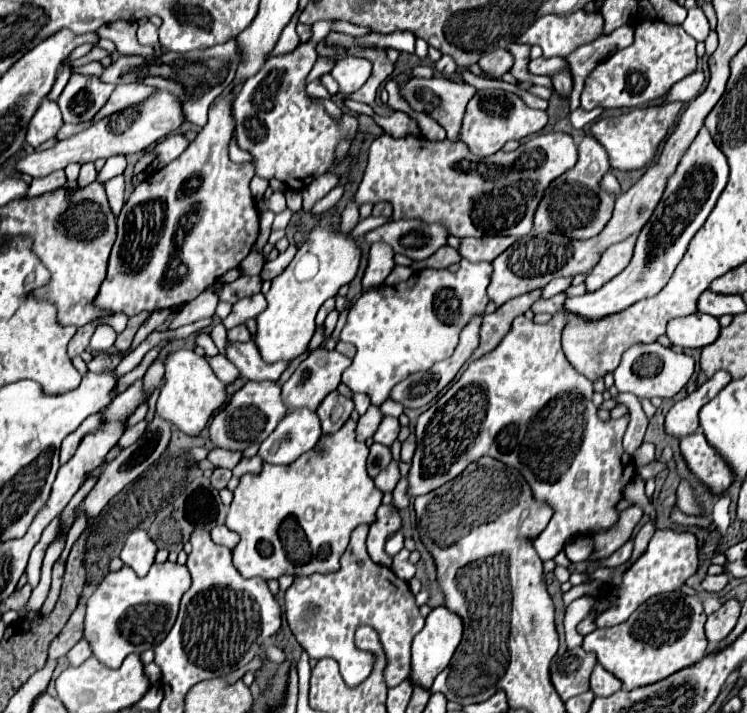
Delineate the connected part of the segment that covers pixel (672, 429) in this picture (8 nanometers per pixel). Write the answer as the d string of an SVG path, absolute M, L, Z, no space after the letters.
M719 371L709 381L705 381L699 389L689 393L685 399L677 401L665 417L665 433L677 439L695 433L699 429L699 409L707 401L711 401L729 381L731 381L731 375L727 375L725 371Z

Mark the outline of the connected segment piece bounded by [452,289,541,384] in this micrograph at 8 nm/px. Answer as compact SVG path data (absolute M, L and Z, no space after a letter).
M535 289L535 291L527 293L527 295L519 295L519 297L511 299L511 301L507 301L505 305L497 307L495 313L485 315L483 325L481 325L481 343L479 343L477 351L473 353L473 357L461 367L452 384L461 377L470 362L479 359L485 353L489 353L491 349L495 349L501 343L501 339L507 335L513 319L523 315L539 297L541 297L541 289Z

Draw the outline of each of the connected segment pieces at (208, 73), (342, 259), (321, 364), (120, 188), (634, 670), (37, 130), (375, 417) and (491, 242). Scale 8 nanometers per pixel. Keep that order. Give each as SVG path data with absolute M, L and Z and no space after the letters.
M235 39L223 43L223 45L213 45L203 51L191 51L191 53L175 53L167 51L157 57L119 57L113 61L105 73L101 75L103 81L107 83L129 83L129 81L139 81L147 85L155 85L157 89L167 89L169 93L175 93L183 105L185 119L191 121L197 127L203 127L207 123L207 111L209 105L217 95L221 95L233 81L235 69L239 63L239 53L237 53L237 43Z
M323 217L323 221L307 235L307 239L299 245L295 259L289 267L277 275L267 291L267 309L255 319L255 345L263 357L263 361L277 363L291 363L293 359L301 357L309 349L309 341L315 333L315 315L319 307L333 297L341 285L347 285L357 269L361 251L353 239L337 229L339 217Z
M319 347L313 353L309 353L309 357L305 357L299 363L295 373L281 387L281 397L283 397L283 403L287 405L287 411L303 409L303 407L315 411L319 407L319 403L325 399L325 395L337 389L337 385L341 383L341 373L349 365L351 365L351 359L341 355L341 353L337 353L337 351L327 351L327 349Z
M117 175L104 184L107 198L111 209L115 215L119 215L124 199L124 190L125 190L125 179L123 175Z
M663 593L663 595L651 597L647 603L643 603L627 621L623 621L615 627L607 627L607 629L595 629L593 633L589 633L583 639L581 647L585 651L595 653L599 663L609 673L613 673L615 677L619 677L623 681L625 689L633 689L633 687L661 681L661 679L669 677L671 673L699 661L707 649L707 637L705 637L705 629L703 629L705 619L707 619L707 615L697 597L689 597L683 593Z
M47 99L39 105L39 111L35 113L35 117L27 127L27 143L33 147L39 147L47 139L55 137L61 127L63 127L63 117L59 113L57 101Z
M371 405L371 407L367 409L367 413L365 413L365 415L361 415L361 417L359 417L359 421L357 421L357 429L355 429L357 439L359 439L359 441L367 441L369 437L373 437L373 433L375 433L377 425L381 423L381 417L383 417L383 415L381 415L379 407Z
M487 235L487 237L463 237L459 245L461 257L469 261L493 261L507 247L511 247L515 237Z

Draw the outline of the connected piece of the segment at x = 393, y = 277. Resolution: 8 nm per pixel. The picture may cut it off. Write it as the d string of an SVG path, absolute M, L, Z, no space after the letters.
M395 265L393 267L393 273L387 277L387 281L385 281L385 285L397 285L397 283L401 283L401 281L407 281L409 277L411 277L411 269L409 267L403 267L403 265Z

